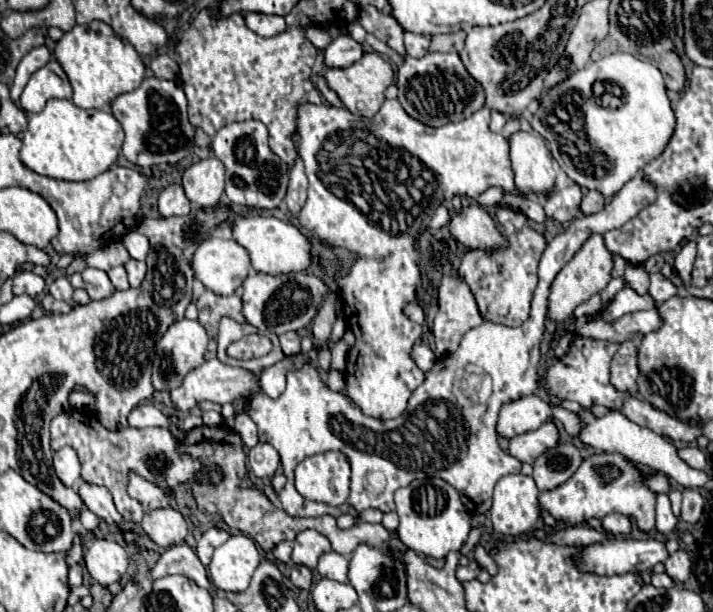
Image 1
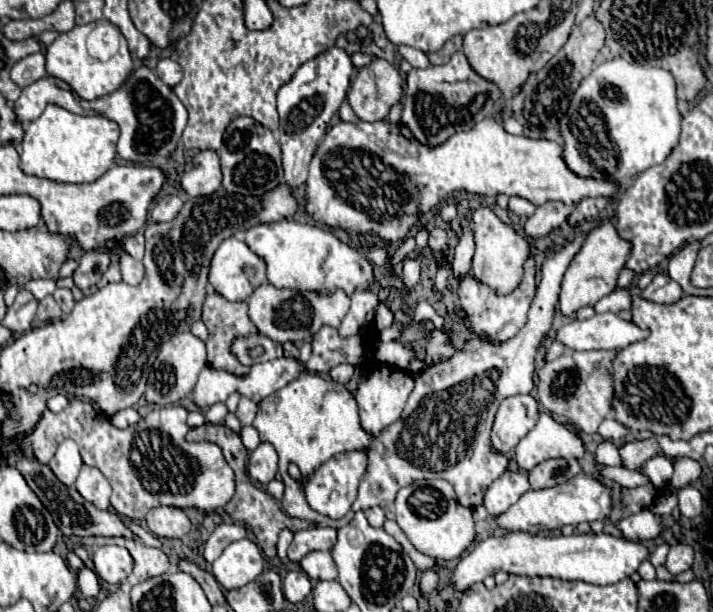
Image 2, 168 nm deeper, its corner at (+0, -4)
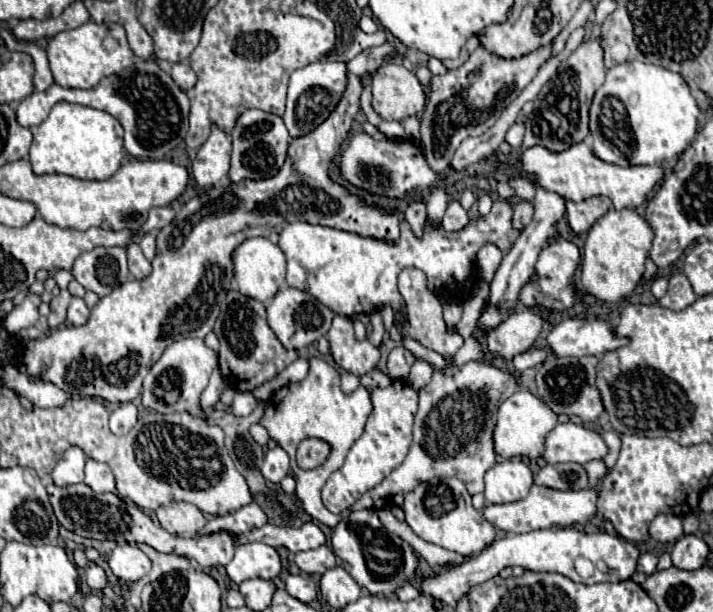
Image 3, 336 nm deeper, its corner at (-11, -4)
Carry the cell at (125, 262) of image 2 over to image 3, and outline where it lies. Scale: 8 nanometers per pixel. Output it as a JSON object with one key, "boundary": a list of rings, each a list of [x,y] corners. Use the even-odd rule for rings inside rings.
{"boundary":[[[131,242],[127,246],[127,264],[129,264],[129,272],[135,278],[147,278],[147,274],[151,274],[151,262],[143,256],[137,242]]]}

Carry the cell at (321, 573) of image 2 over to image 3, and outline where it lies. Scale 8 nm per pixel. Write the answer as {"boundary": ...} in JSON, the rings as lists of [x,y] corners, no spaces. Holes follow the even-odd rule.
{"boundary":[[[323,544],[315,550],[297,552],[295,564],[299,566],[299,570],[303,570],[307,574],[323,574],[325,570],[333,568],[337,564],[337,560],[335,560],[335,554],[331,552],[331,548],[327,544]]]}

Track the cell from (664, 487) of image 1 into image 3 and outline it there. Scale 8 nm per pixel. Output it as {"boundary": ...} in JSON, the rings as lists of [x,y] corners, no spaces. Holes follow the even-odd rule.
{"boundary":[[[593,460],[593,462],[587,462],[587,464],[585,464],[585,470],[587,470],[589,480],[597,480],[597,478],[601,478],[601,476],[607,472],[607,470],[605,470],[603,460]]]}

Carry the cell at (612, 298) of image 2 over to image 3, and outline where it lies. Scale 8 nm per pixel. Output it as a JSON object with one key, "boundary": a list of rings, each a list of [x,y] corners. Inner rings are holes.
{"boundary":[[[673,274],[669,278],[669,290],[659,300],[659,304],[669,310],[683,310],[689,304],[693,304],[695,300],[697,300],[697,296],[695,296],[689,280],[685,278],[685,274]]]}

